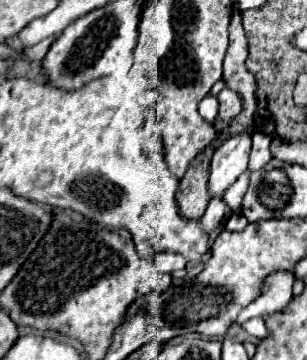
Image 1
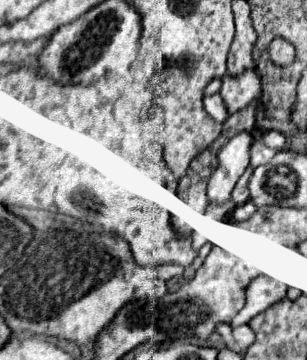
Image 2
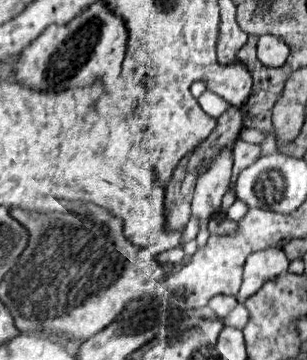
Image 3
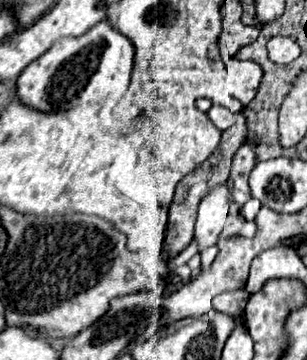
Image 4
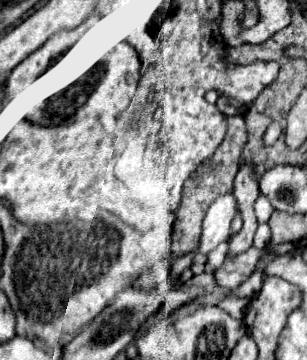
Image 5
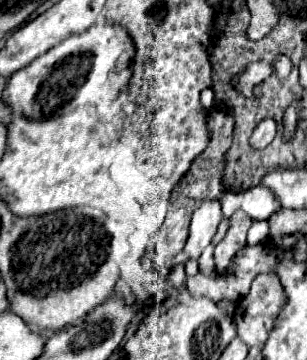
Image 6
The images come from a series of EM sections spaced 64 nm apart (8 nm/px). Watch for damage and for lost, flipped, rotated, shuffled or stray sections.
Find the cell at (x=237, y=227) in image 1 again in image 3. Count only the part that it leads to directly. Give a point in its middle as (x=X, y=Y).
(x=238, y=209)

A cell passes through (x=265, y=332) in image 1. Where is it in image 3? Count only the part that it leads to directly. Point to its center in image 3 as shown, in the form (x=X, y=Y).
(x=239, y=316)

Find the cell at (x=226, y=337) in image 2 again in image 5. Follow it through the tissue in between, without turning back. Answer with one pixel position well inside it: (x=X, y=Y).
(x=237, y=307)

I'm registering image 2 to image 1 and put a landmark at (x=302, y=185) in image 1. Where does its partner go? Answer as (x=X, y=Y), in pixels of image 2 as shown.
(x=306, y=176)

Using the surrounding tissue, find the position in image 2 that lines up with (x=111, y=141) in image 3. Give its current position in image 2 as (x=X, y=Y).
(x=123, y=141)

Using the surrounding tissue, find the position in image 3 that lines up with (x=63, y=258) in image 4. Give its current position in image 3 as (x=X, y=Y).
(x=71, y=260)

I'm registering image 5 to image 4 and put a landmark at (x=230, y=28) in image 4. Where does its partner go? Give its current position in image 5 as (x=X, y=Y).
(x=235, y=31)

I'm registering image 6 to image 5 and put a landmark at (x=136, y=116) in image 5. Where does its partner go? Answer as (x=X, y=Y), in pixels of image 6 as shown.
(x=128, y=117)

